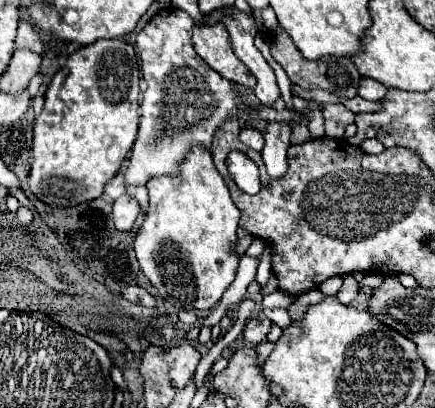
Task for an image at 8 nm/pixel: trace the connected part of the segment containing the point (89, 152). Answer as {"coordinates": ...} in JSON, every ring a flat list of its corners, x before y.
{"coordinates":[[98,39,72,53,66,65,52,77,46,103,34,123,32,171,28,177,32,193,48,205,72,207,102,195,104,185,118,173,138,133,138,81,140,67,130,43,122,39]]}

